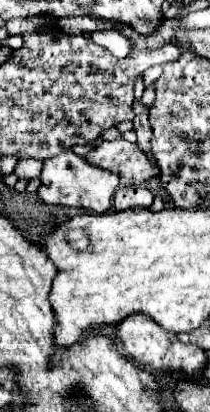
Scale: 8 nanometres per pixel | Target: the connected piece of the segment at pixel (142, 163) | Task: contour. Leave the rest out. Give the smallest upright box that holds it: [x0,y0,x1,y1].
[86,138,158,186]

